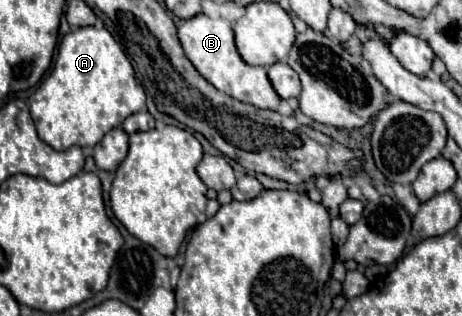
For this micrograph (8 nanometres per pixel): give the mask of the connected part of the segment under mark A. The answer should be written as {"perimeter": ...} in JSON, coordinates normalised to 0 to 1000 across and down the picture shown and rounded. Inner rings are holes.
{"perimeter":[[[186,82],[134,120],[117,215],[108,241],[82,266],[61,335],[82,430],[117,475],[143,475],[152,462],[199,468],[234,411],[255,405],[268,367],[312,348],[316,297],[290,247],[277,177],[242,108],[229,89]]]}

